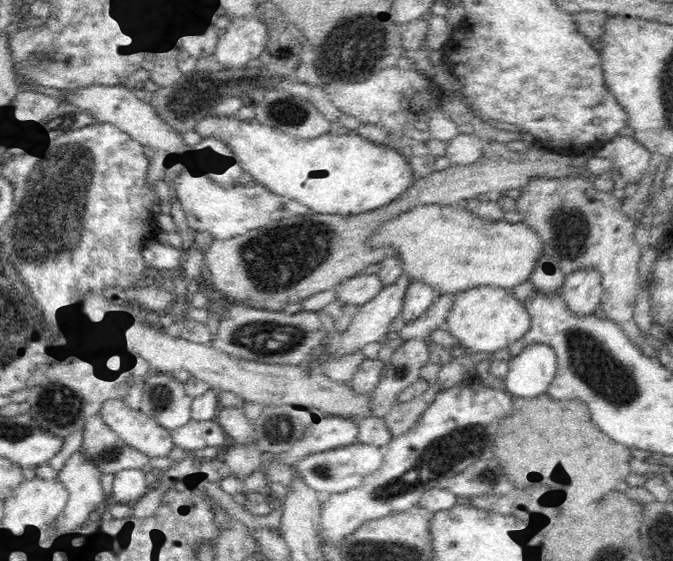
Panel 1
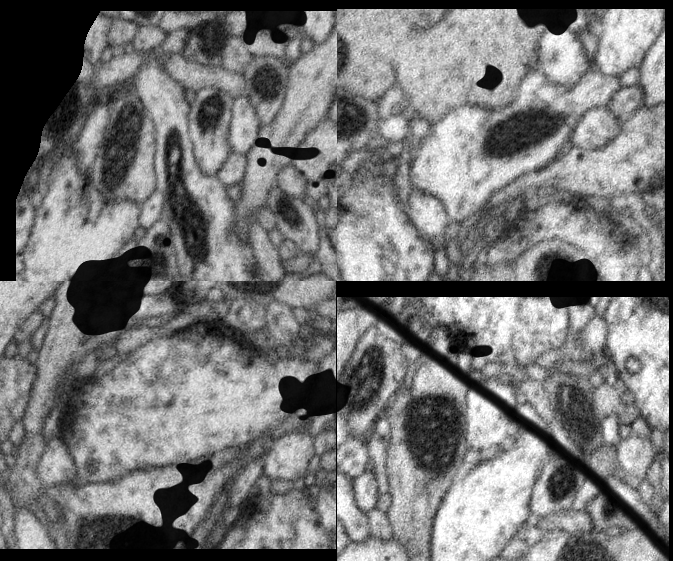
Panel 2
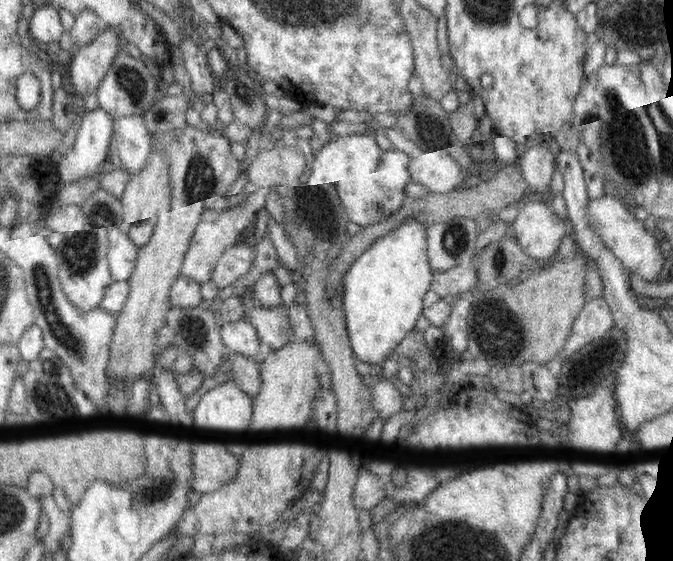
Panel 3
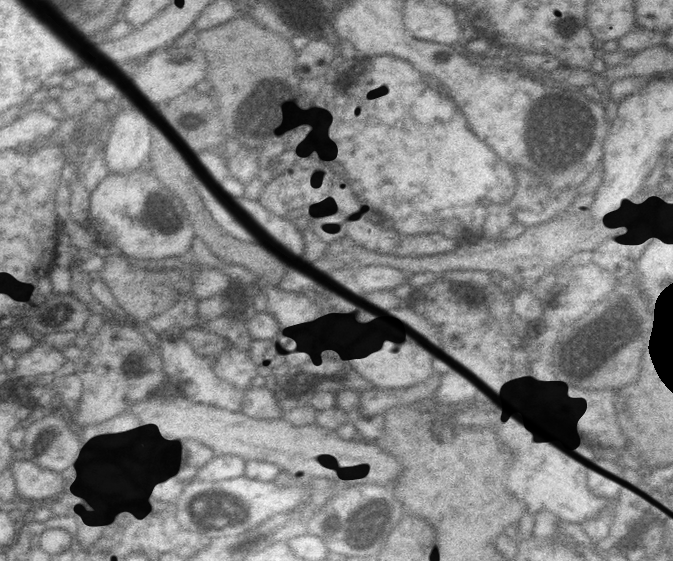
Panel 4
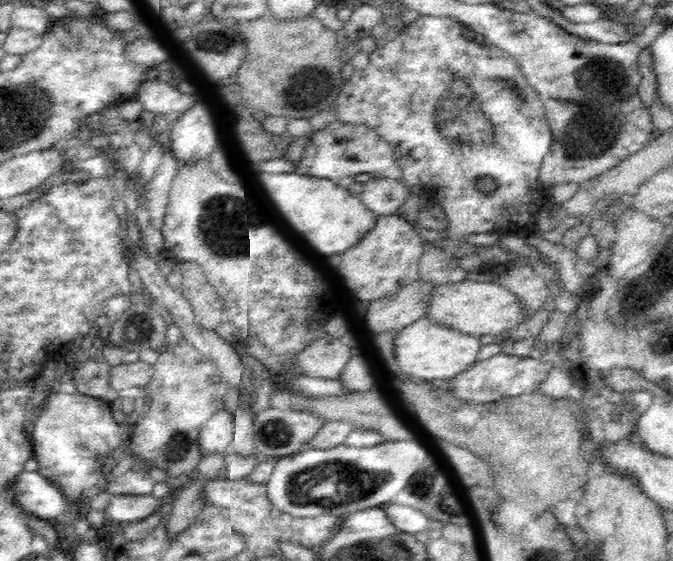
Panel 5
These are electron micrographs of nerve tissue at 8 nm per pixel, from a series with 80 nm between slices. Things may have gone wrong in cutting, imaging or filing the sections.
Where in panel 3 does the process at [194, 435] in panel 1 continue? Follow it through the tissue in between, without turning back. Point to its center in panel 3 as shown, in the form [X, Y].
[87, 155]

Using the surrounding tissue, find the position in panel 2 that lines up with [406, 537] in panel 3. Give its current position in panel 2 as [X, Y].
[88, 525]

